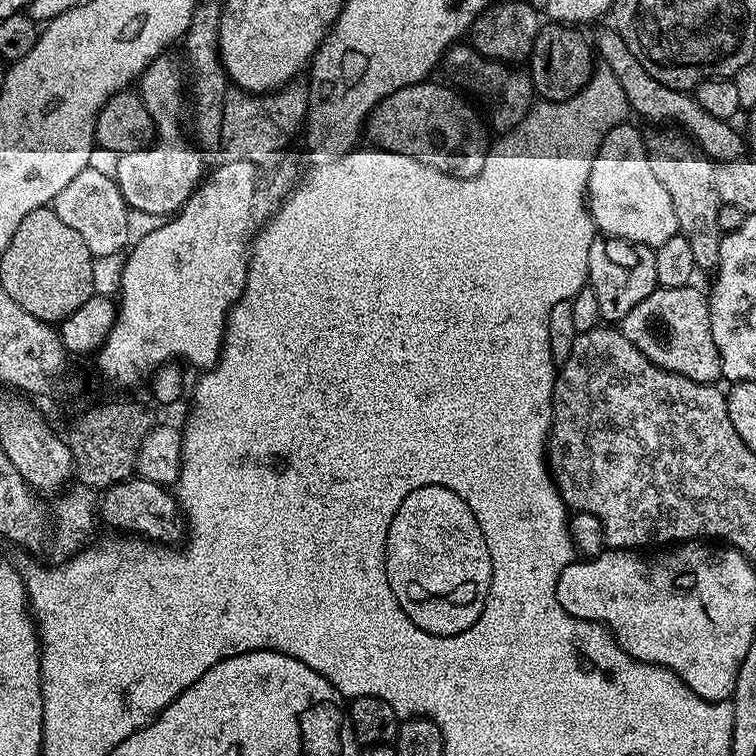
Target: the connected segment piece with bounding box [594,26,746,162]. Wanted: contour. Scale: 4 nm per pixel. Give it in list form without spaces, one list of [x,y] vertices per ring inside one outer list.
[[[615,27],[600,28],[596,32],[596,44],[594,40],[594,52],[599,63],[618,78],[618,86],[622,86],[622,94],[626,94],[626,102],[633,113],[637,112],[644,120],[649,120],[652,126],[675,126],[683,130],[694,141],[697,148],[713,162],[735,162],[745,155],[746,140],[731,127],[729,121],[719,120],[710,114],[706,114],[696,102],[695,95],[688,92],[679,92],[666,87],[662,82],[650,78],[646,70],[630,54],[630,46],[622,42],[622,38],[616,33]]]

